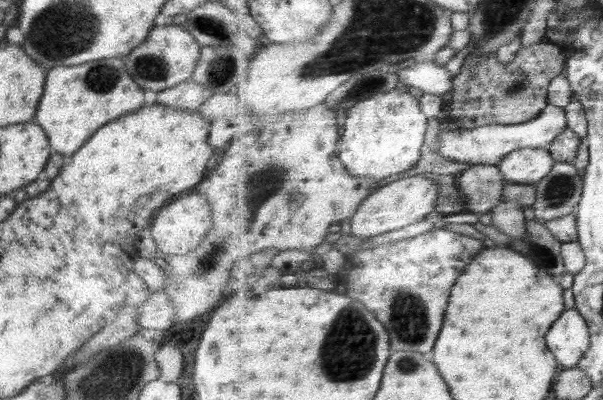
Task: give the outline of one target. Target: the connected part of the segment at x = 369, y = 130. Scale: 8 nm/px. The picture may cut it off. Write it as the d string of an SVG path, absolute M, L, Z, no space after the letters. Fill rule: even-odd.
M401 86L390 92L379 91L348 112L345 133L340 139L342 142L339 142L342 162L352 174L376 180L412 170L422 160L429 119L412 89Z

